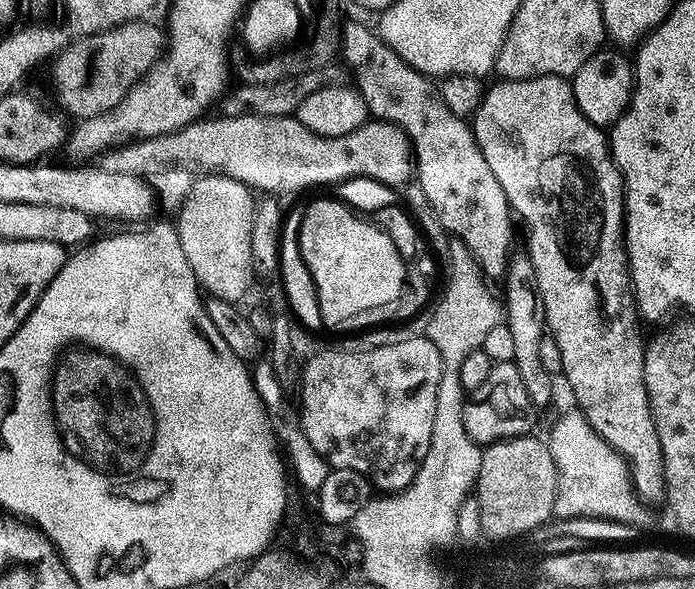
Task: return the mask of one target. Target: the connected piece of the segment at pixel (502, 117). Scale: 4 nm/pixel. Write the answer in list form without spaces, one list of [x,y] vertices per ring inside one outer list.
[[[532,76],[529,80],[501,79],[487,89],[480,108],[471,121],[471,130],[476,137],[478,146],[486,158],[490,170],[494,170],[494,178],[502,186],[511,211],[528,223],[528,245],[526,251],[534,262],[534,274],[538,278],[540,300],[544,304],[544,323],[547,331],[558,342],[558,350],[562,350],[562,376],[568,379],[568,388],[576,399],[575,407],[588,419],[590,426],[603,438],[610,447],[620,453],[631,465],[632,483],[641,497],[656,496],[664,492],[664,470],[660,462],[660,448],[657,442],[656,428],[652,422],[652,412],[649,410],[644,386],[644,352],[645,341],[640,341],[640,332],[636,329],[638,321],[638,301],[632,290],[632,278],[628,274],[628,250],[624,247],[624,179],[612,160],[612,149],[605,129],[591,124],[576,105],[572,93],[572,85],[562,76]]]

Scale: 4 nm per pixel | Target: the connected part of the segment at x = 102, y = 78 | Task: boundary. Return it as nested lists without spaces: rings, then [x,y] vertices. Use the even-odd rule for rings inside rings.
[[[143,19],[131,20],[129,24],[119,24],[117,28],[106,28],[102,32],[81,35],[81,40],[73,39],[55,57],[52,68],[52,88],[56,91],[56,100],[69,112],[80,120],[88,120],[108,112],[143,78],[152,65],[160,59],[166,48],[166,36],[152,24],[144,24]]]

